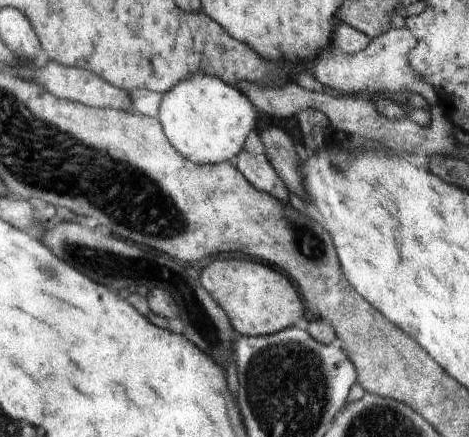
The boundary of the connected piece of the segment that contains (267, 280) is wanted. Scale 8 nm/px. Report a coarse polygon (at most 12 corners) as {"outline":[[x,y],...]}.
{"outline":[[215,259],[197,280],[241,336],[305,313],[295,287],[247,259]]}

